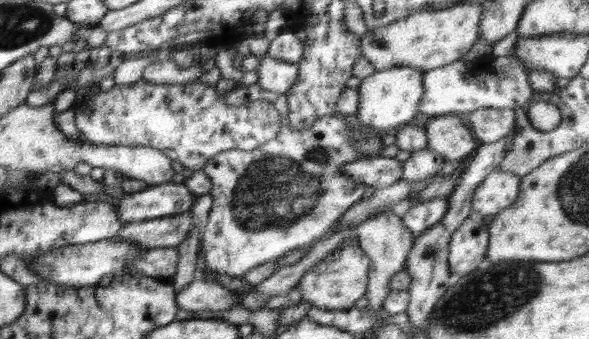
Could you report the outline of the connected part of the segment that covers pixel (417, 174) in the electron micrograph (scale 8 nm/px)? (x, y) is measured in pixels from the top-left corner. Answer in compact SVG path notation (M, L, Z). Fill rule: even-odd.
M428 148L414 151L408 160L402 162L402 180L421 181L442 170L447 160L444 156Z

